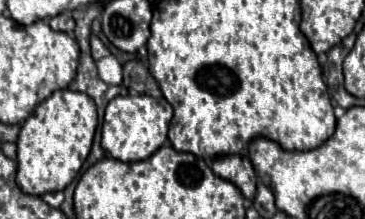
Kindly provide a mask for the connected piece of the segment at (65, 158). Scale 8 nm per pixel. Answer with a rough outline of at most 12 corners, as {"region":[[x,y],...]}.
{"region":[[60,89],[24,121],[18,187],[62,191],[90,153],[98,115]]}

